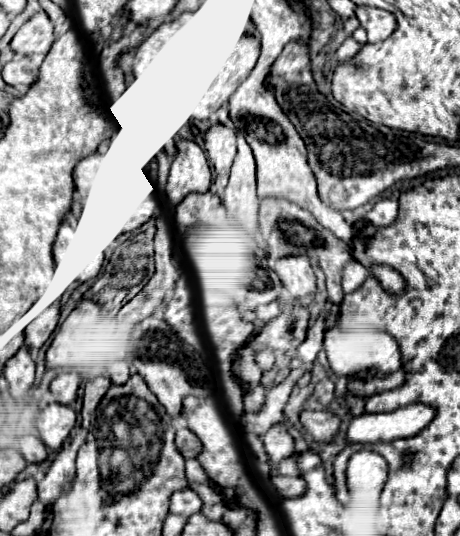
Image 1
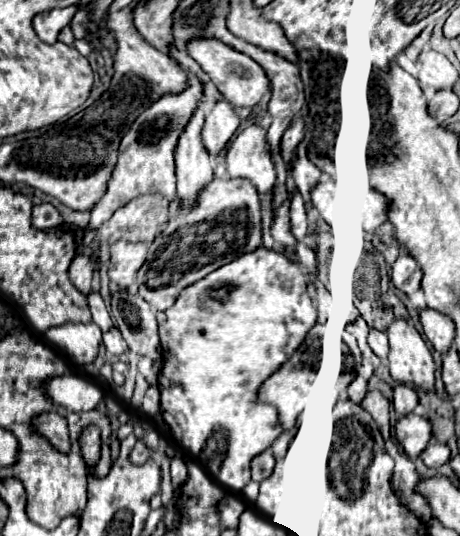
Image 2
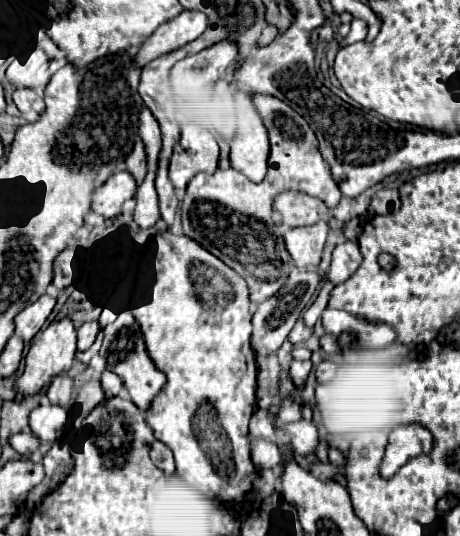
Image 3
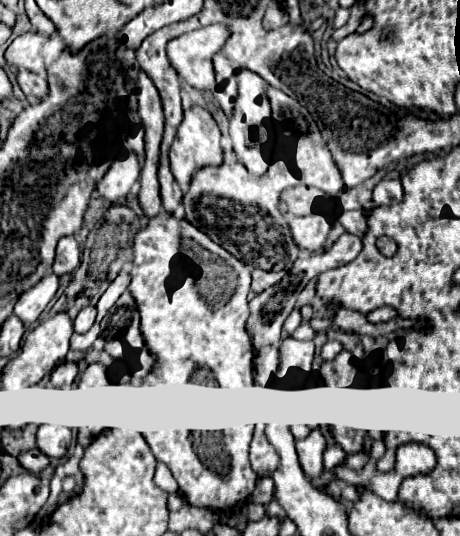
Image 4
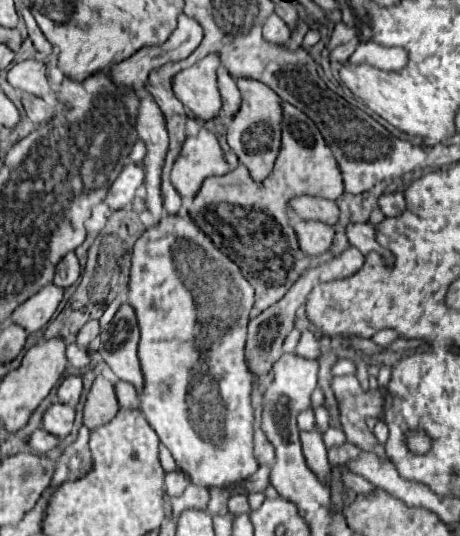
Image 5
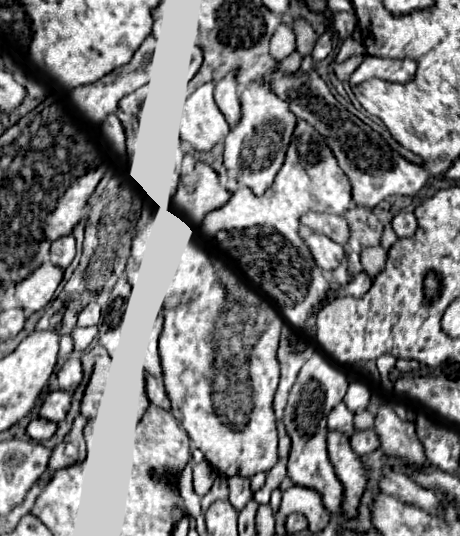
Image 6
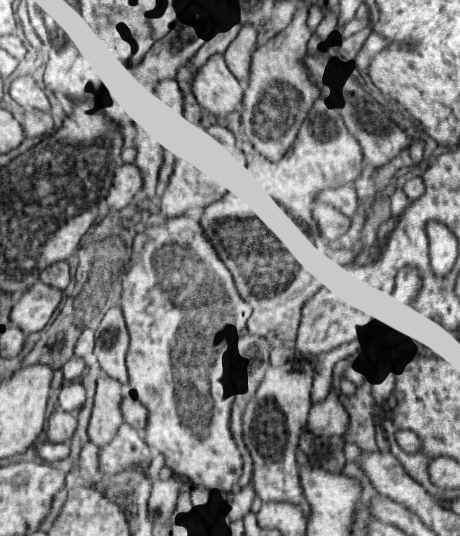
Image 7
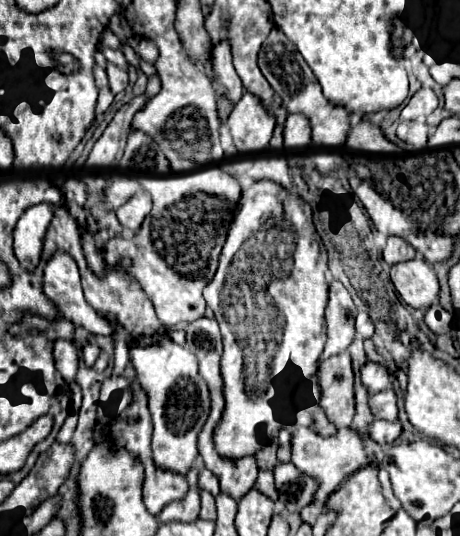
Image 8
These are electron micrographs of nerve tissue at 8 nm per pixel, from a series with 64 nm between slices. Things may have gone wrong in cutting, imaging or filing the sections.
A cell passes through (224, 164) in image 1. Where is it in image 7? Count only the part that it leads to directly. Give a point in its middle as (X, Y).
(238, 58)

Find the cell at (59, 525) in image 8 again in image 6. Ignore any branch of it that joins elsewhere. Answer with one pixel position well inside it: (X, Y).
(412, 534)

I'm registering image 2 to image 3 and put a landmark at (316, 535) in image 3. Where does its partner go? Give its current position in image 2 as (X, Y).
(132, 525)

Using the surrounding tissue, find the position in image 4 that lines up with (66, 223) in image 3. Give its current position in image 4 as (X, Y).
(65, 207)

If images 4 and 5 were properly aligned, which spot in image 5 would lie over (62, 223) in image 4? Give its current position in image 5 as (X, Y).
(63, 238)

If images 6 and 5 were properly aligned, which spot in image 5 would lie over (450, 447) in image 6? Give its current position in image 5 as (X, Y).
(427, 461)

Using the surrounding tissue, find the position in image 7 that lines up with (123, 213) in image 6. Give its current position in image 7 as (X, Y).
(113, 254)

